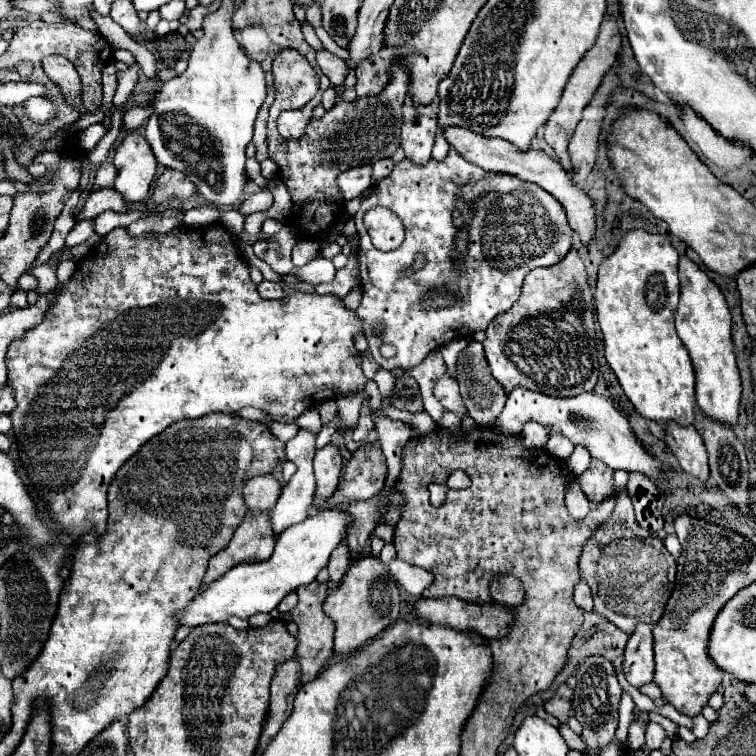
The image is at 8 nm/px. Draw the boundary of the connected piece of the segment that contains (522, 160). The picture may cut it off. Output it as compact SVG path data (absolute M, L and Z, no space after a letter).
M446 126L442 130L446 142L468 162L484 168L486 172L504 172L504 174L514 174L526 182L532 182L532 184L538 184L540 188L544 188L546 192L550 192L556 200L562 202L564 210L566 210L566 216L568 216L568 222L572 226L572 230L576 230L580 234L580 240L584 244L590 242L592 238L592 232L594 232L594 202L582 192L580 186L576 186L566 170L556 162L552 160L548 154L544 154L542 150L528 150L528 152L520 152L516 150L512 144L508 142L502 142L500 138L484 138L480 134L474 134L470 132L468 128L460 128L460 126Z

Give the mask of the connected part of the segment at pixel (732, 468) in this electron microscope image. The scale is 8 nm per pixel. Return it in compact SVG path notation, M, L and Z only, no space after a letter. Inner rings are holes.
M696 410L694 414L694 424L704 440L704 446L706 446L706 452L708 452L708 460L710 460L710 482L718 488L722 488L730 500L748 516L750 514L750 498L746 494L748 486L750 486L750 480L748 480L748 462L746 462L746 450L744 450L744 444L738 440L738 436L734 434L734 430L722 422L716 422L708 416L704 416L704 412Z

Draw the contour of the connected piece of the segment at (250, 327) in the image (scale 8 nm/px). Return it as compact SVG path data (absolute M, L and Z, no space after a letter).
M210 224L202 228L188 228L186 236L156 236L156 238L130 238L124 228L112 230L104 240L88 252L88 256L76 266L76 272L68 286L62 290L58 302L48 310L44 322L34 330L28 330L20 340L12 342L6 356L8 366L8 384L14 388L16 408L10 414L14 438L18 446L20 464L36 488L38 496L46 504L52 520L62 528L72 540L80 540L88 532L104 534L106 532L106 494L110 482L114 480L120 466L140 450L156 434L164 432L170 424L186 418L200 418L210 412L238 412L244 406L254 406L268 412L276 422L294 422L302 412L314 408L326 400L326 390L334 396L342 394L360 394L366 388L368 378L362 372L360 352L354 346L354 336L362 332L360 318L348 310L342 298L334 294L306 294L290 292L280 300L264 300L256 292L256 284L249 274L249 264L242 260L238 250L240 238L226 232L222 224Z

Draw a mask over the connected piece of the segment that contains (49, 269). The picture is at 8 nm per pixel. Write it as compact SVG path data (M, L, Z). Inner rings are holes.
M62 250L54 252L54 254L50 256L50 260L46 260L44 264L32 268L32 274L34 274L34 276L38 278L38 282L40 282L38 292L46 292L50 286L56 284L56 264L60 262L60 254L62 254Z

